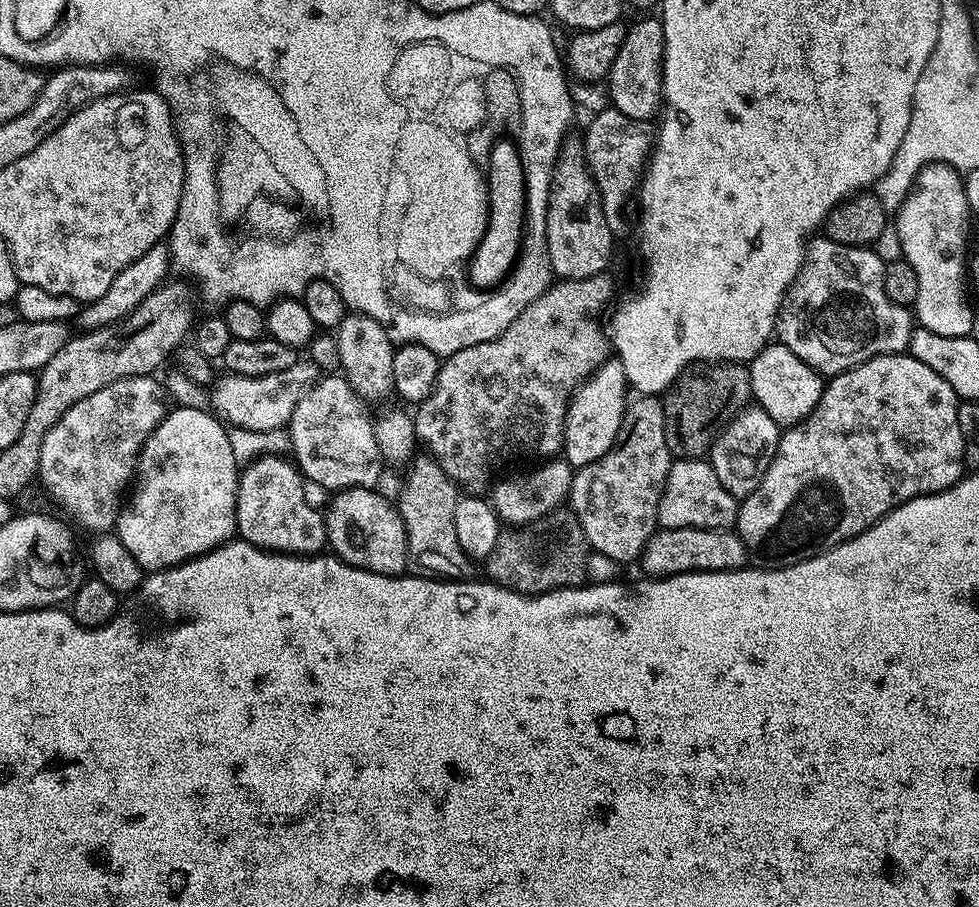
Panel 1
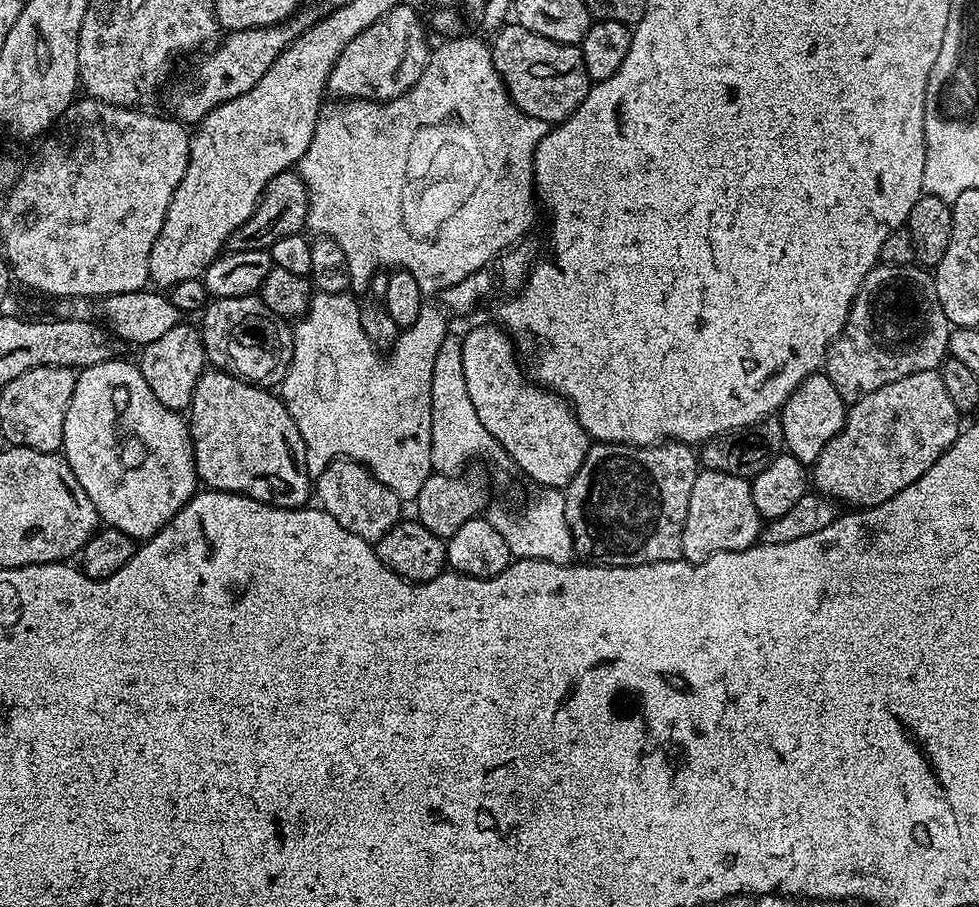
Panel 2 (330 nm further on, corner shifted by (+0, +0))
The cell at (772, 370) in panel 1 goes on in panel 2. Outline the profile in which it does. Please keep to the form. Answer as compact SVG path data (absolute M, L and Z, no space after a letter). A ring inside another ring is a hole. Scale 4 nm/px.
M817 370L807 376L790 394L783 408L778 413L778 419L784 435L784 447L787 455L798 458L805 466L815 464L818 454L826 450L826 442L834 438L842 430L846 405L842 394L834 390L834 382L823 371Z

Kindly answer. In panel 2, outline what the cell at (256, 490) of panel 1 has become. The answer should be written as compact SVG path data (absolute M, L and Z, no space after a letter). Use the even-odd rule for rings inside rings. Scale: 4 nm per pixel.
M215 370L205 371L204 375L200 377L198 386L192 395L190 431L192 433L192 453L196 459L196 475L201 485L207 486L209 489L215 490L220 494L249 496L250 498L254 498L257 504L270 504L276 510L300 510L307 505L304 503L308 499L310 501L313 499L314 477L309 474L308 467L306 466L306 446L302 442L302 434L298 430L294 418L290 418L283 399L279 395L273 394L269 389L248 384L245 380L239 380L237 376L231 376L225 372L217 372Z

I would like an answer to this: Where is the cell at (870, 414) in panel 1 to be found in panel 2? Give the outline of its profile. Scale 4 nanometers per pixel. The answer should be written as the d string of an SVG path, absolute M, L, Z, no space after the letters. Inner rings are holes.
M939 371L915 372L906 378L898 378L886 386L866 394L857 404L851 405L847 409L842 430L834 438L830 438L830 442L826 442L826 450L822 450L822 454L818 454L815 464L811 465L811 483L814 485L815 491L819 492L821 496L829 496L830 499L839 502L841 505L852 504L848 506L856 510L879 509L880 505L887 504L890 498L899 496L905 490L911 488L914 482L918 482L922 478L922 474L926 474L930 470L930 466L934 466L938 462L938 458L944 455L946 450L952 448L955 440L960 439L962 431L960 420L962 420L962 413L956 409L954 402L950 402L950 394L946 394L946 385L942 382Z

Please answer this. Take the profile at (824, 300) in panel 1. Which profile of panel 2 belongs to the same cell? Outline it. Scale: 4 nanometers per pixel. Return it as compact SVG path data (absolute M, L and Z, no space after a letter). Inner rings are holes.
M881 263L879 266L872 268L870 274L866 274L866 278L862 282L862 286L858 290L858 294L850 306L850 314L846 318L846 326L838 334L838 338L834 343L828 347L828 354L822 368L830 378L830 382L834 382L834 390L838 390L838 394L842 394L845 405L851 406L857 404L866 394L870 394L874 390L878 390L882 386L886 386L898 378L906 378L915 372L930 372L939 369L940 365L944 363L948 356L949 331L950 325L946 318L946 314L942 314L942 302L938 302L938 290L936 289L933 273L920 266L896 268L892 264Z

